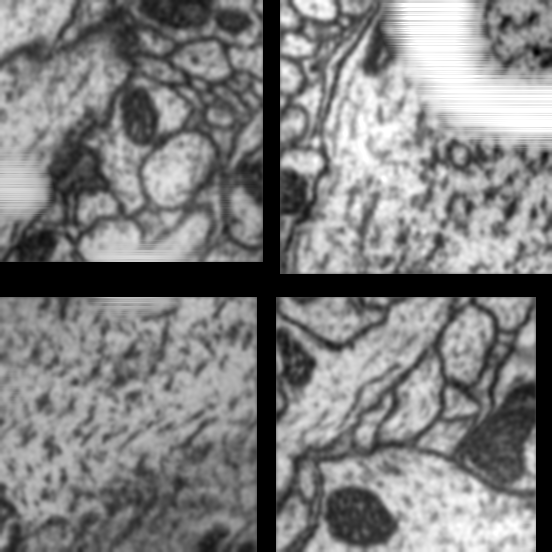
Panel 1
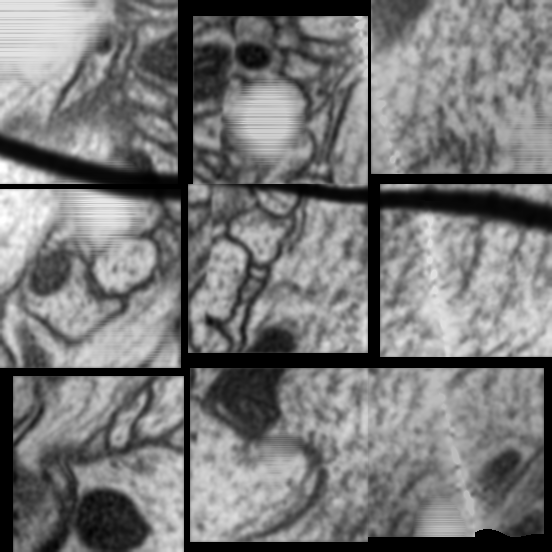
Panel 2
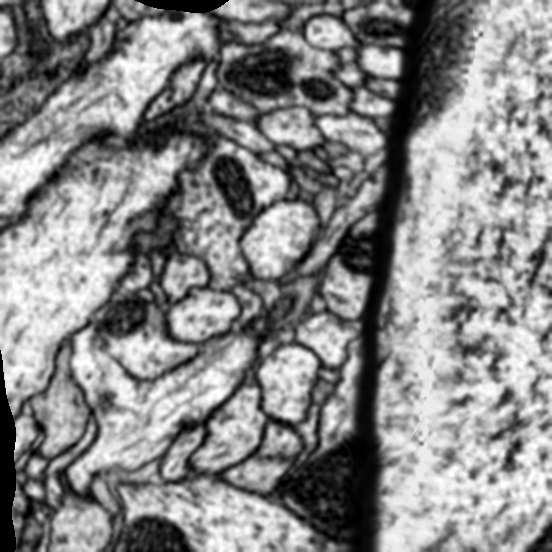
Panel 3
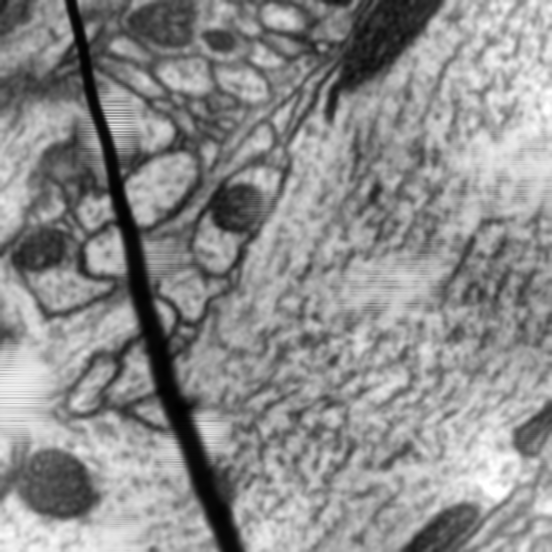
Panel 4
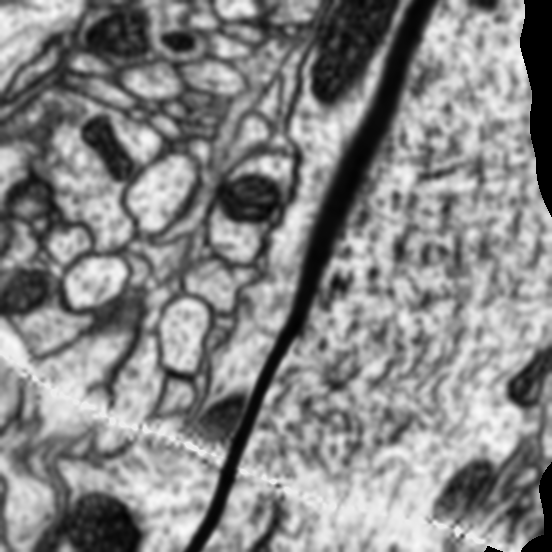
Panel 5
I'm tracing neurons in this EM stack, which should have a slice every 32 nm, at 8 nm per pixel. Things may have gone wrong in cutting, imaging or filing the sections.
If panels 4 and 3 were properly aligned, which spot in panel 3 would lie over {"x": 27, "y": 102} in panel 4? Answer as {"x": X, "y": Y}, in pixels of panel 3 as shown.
{"x": 103, "y": 170}

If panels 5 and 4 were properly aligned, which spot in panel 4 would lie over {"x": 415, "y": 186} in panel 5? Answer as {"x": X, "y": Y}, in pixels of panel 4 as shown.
{"x": 476, "y": 230}

